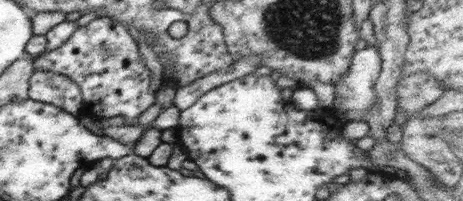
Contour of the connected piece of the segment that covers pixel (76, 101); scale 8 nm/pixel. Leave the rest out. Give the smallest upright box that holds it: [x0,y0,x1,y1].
[28,70,83,114]

